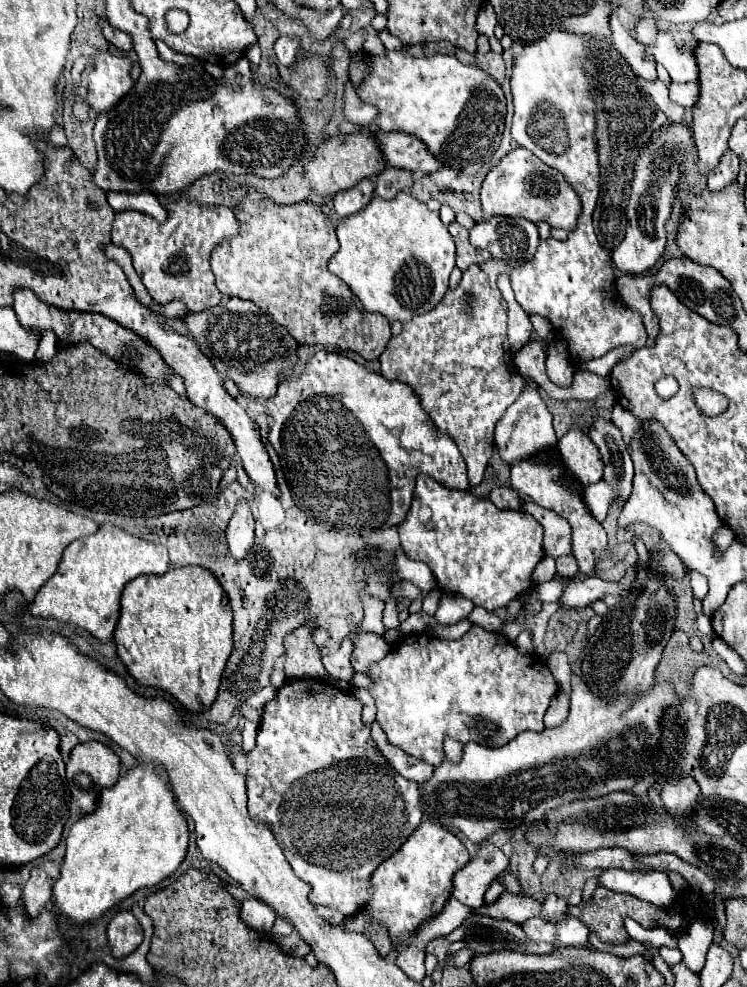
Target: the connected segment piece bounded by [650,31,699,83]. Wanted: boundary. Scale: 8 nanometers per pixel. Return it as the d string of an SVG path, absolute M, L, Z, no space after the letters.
M660 31L650 50L655 62L665 67L674 82L698 83L699 69L695 57L681 52L669 31Z

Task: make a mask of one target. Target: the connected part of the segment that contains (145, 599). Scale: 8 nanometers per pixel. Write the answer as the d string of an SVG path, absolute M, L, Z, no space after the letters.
M198 566L172 568L164 576L142 576L132 580L122 592L120 606L120 620L114 632L116 654L136 684L168 692L192 714L208 710L216 700L224 666L234 648L232 610L218 580Z

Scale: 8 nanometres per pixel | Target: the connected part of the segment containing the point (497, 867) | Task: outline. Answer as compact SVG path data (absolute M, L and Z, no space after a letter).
M484 844L478 854L454 876L452 896L472 910L480 908L484 904L484 892L488 890L490 882L496 880L508 866L510 860L500 848L494 844Z

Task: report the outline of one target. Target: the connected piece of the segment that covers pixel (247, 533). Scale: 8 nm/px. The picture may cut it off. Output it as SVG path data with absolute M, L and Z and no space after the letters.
M240 502L236 506L236 512L226 528L226 542L228 554L236 562L242 562L254 546L254 518L250 514L248 502Z

